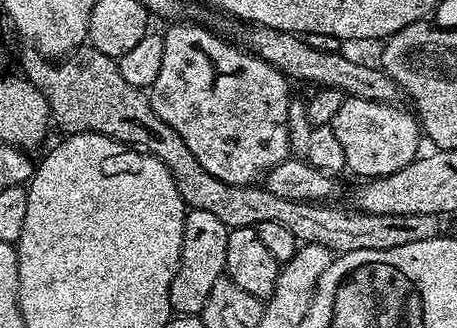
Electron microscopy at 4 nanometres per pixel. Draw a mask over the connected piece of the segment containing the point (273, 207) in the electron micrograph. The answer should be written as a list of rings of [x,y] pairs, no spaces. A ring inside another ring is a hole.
[[[90,45],[78,47],[77,50],[72,51],[70,55],[62,56],[58,61],[52,61],[50,58],[40,55],[38,51],[27,49],[24,50],[24,52],[22,74],[45,97],[45,101],[51,110],[52,124],[54,124],[56,128],[59,126],[60,129],[63,130],[63,133],[67,135],[104,135],[113,141],[125,144],[126,147],[134,147],[136,151],[144,151],[146,155],[157,157],[157,161],[161,161],[161,165],[165,165],[165,169],[169,169],[169,173],[177,185],[177,193],[181,193],[183,202],[187,204],[188,208],[193,211],[205,209],[205,213],[213,213],[213,217],[217,217],[217,221],[221,221],[229,229],[233,227],[253,227],[258,229],[265,221],[278,221],[280,225],[285,225],[285,229],[289,229],[289,233],[293,233],[293,237],[298,239],[300,244],[312,243],[313,245],[321,245],[322,247],[327,247],[333,253],[356,251],[357,249],[397,249],[397,245],[413,245],[413,241],[429,241],[430,239],[440,238],[441,231],[439,231],[439,223],[441,223],[441,219],[440,216],[437,215],[430,215],[429,213],[365,213],[364,211],[356,211],[354,209],[341,211],[337,207],[327,207],[331,205],[324,205],[323,203],[285,201],[285,197],[277,197],[273,193],[269,193],[266,186],[263,185],[248,185],[245,187],[229,185],[225,181],[213,177],[211,173],[206,172],[206,170],[202,168],[201,163],[193,157],[193,153],[189,153],[189,147],[185,145],[185,141],[181,141],[181,137],[177,137],[177,133],[173,133],[173,129],[169,129],[169,125],[165,125],[165,121],[161,121],[161,117],[157,117],[157,113],[153,113],[150,98],[148,98],[140,88],[129,85],[129,81],[125,81],[125,77],[121,77],[121,69],[116,60],[110,59],[108,55],[101,53],[98,49]]]

